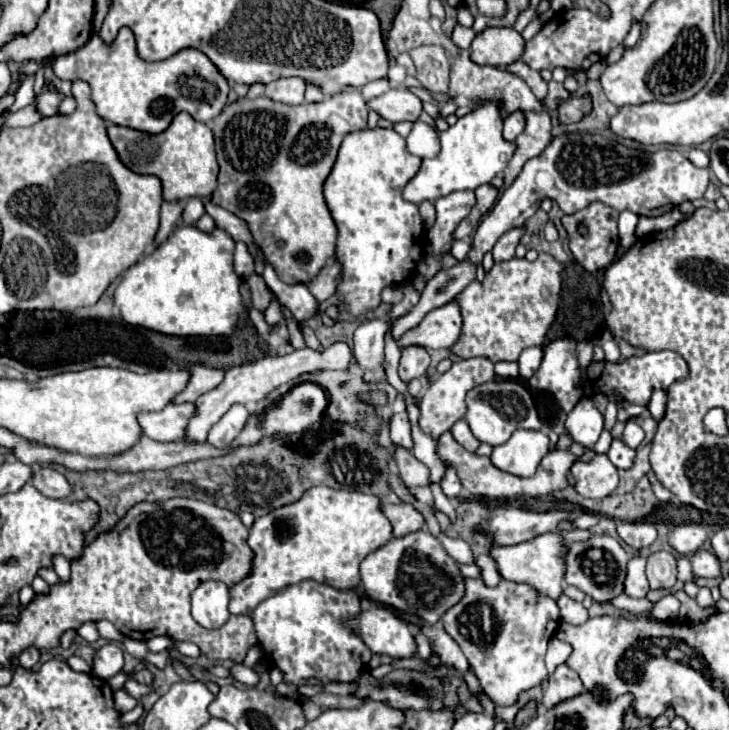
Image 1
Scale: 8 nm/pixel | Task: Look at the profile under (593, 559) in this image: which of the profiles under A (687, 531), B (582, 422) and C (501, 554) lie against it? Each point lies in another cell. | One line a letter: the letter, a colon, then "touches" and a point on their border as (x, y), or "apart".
A: apart
B: apart
C: touches (564, 564)

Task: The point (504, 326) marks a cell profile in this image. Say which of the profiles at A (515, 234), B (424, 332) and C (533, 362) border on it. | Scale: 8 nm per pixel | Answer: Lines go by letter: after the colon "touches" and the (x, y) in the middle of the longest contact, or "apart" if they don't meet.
A: touches (504, 260)
B: touches (462, 323)
C: touches (526, 349)

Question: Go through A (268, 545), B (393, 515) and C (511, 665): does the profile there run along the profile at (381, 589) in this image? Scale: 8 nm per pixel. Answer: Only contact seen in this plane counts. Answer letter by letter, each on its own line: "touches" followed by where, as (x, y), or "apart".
A: touches (366, 557)
B: touches (408, 533)
C: touches (458, 601)

